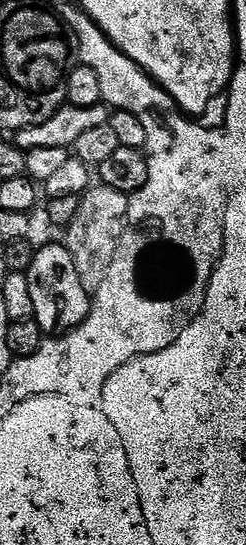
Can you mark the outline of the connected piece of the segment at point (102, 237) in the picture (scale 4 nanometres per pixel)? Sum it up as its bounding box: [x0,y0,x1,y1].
[63,185,130,297]

